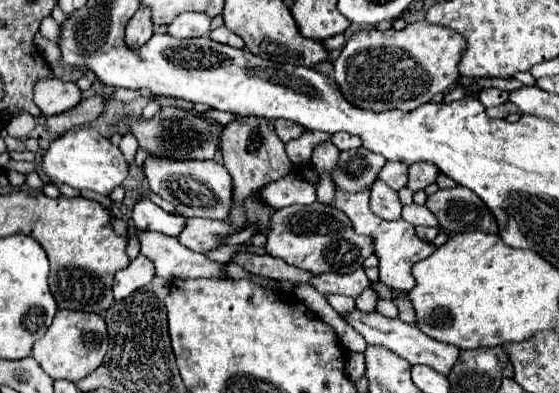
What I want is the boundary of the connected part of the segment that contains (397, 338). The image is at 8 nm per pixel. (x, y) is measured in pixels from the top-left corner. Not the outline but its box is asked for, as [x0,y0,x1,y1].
[345,310,459,374]

